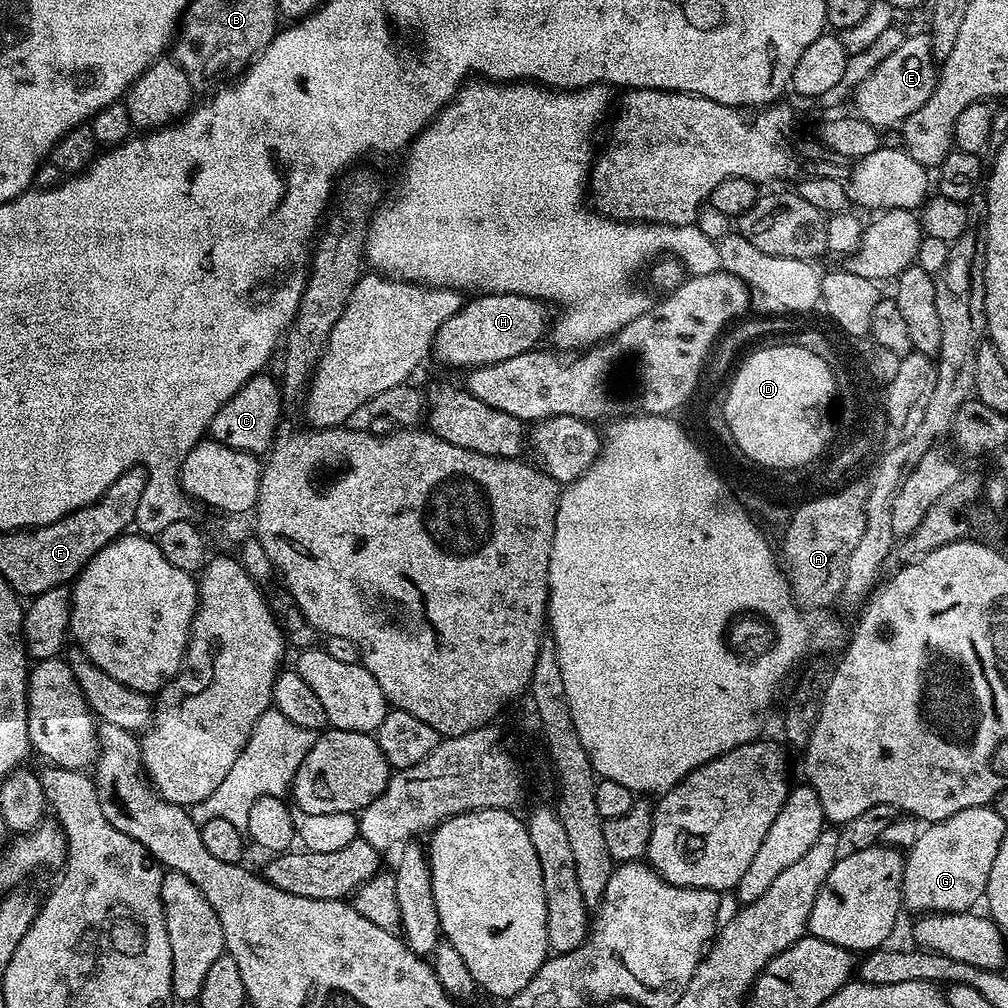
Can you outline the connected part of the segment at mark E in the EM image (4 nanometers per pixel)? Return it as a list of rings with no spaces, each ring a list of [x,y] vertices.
[[[924,34],[924,36],[908,36],[896,49],[893,50],[889,56],[884,56],[880,60],[880,65],[861,82],[856,88],[856,108],[854,108],[855,115],[864,119],[870,126],[879,130],[895,129],[897,126],[903,125],[906,118],[910,118],[910,114],[914,114],[914,110],[918,110],[918,106],[926,106],[926,98],[930,98],[936,89],[936,82],[938,79],[938,64],[932,59],[932,38],[931,35]]]

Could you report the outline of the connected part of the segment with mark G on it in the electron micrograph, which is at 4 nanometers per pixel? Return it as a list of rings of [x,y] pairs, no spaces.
[[[985,806],[958,810],[945,820],[929,823],[921,831],[918,842],[907,849],[904,865],[904,886],[902,889],[902,904],[912,914],[927,914],[929,912],[967,912],[975,909],[976,899],[984,895],[984,887],[990,874],[990,866],[994,866],[994,858],[998,855],[998,846],[1002,846],[1002,838],[1006,834],[1006,821],[996,813],[995,807]]]

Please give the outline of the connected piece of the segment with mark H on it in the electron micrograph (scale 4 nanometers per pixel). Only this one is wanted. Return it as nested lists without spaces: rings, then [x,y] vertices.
[[[505,292],[476,294],[469,300],[472,300],[469,304],[468,301],[461,303],[458,314],[454,314],[454,318],[442,322],[442,326],[436,335],[436,341],[432,344],[431,355],[437,356],[448,368],[471,370],[473,368],[485,368],[491,364],[501,364],[506,362],[506,358],[514,358],[523,352],[533,351],[539,345],[536,343],[549,331],[550,316],[548,320],[548,311],[550,308],[545,301],[532,300],[528,296],[519,296],[517,292],[514,294],[506,294]]]

